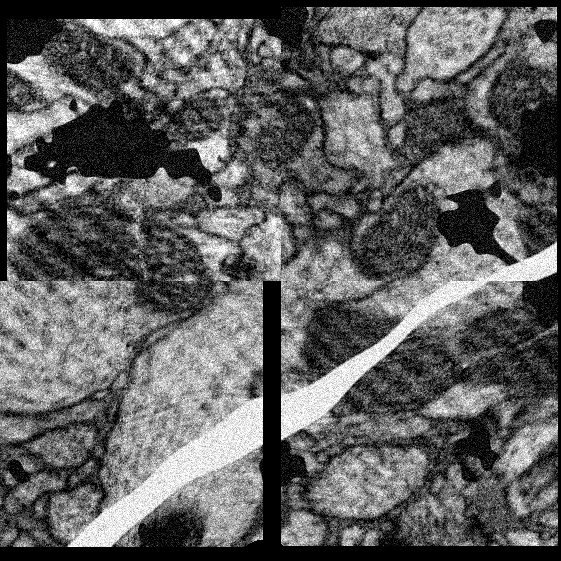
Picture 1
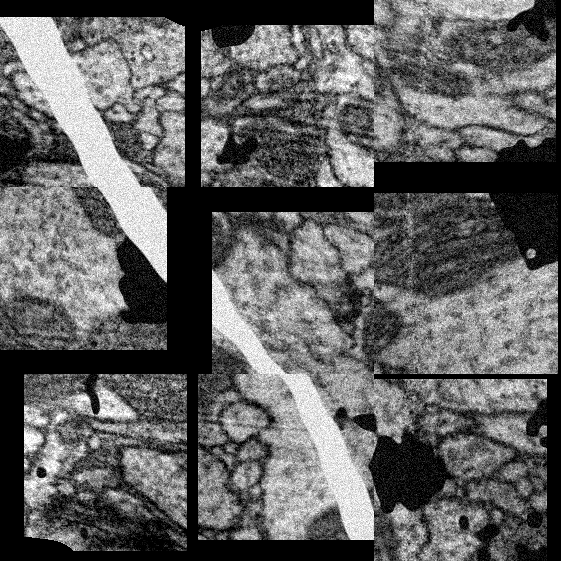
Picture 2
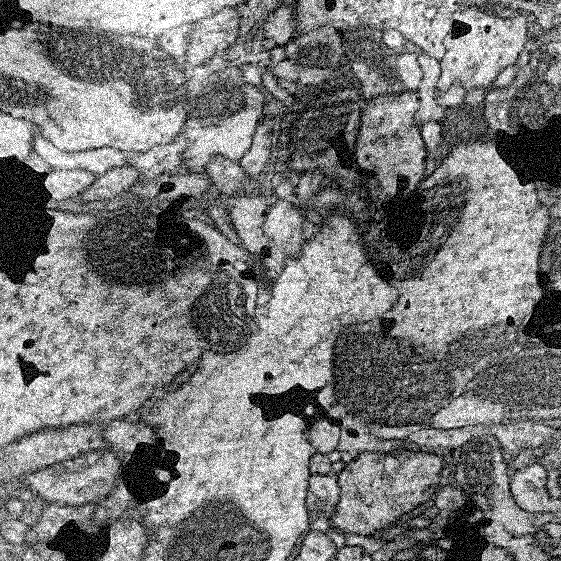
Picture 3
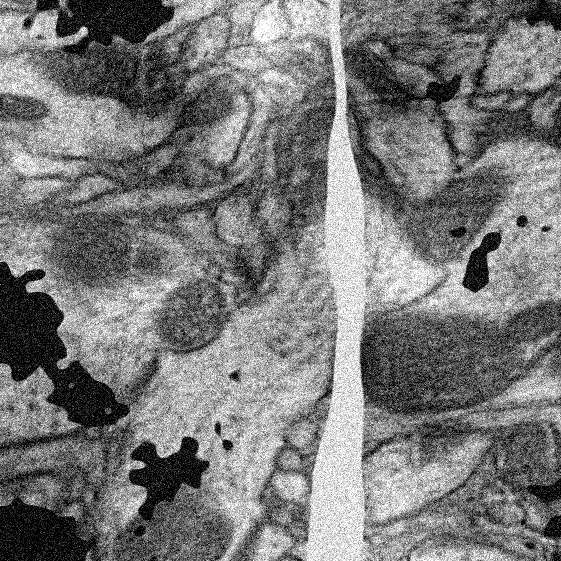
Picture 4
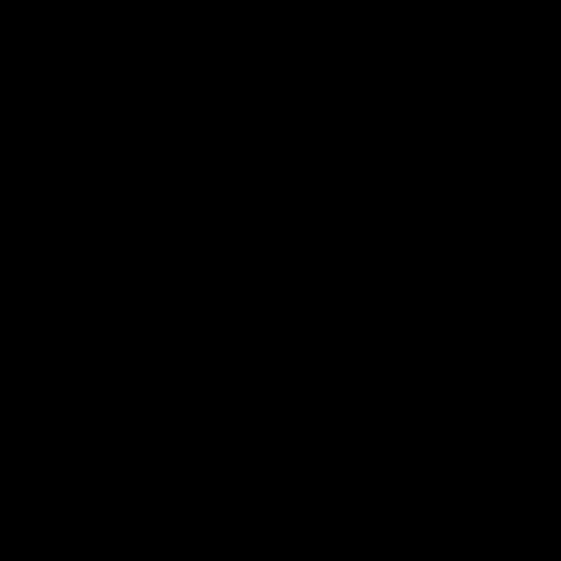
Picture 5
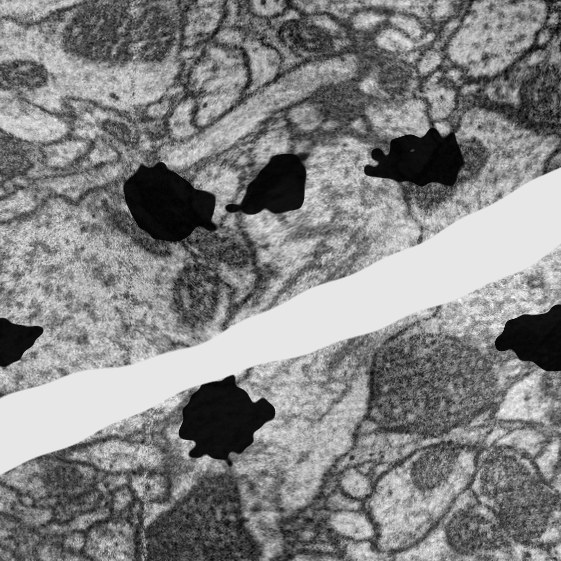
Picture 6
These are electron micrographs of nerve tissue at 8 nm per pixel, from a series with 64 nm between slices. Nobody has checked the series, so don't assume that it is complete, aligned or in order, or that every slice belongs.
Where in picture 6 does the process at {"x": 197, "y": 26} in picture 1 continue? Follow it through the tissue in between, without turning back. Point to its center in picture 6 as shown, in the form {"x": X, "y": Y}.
{"x": 203, "y": 15}

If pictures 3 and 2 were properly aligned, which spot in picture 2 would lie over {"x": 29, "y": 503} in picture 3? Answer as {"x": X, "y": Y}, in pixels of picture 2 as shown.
{"x": 524, "y": 475}

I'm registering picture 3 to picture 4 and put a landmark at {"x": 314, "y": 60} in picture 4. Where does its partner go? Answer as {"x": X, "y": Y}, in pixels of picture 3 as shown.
{"x": 336, "y": 48}

